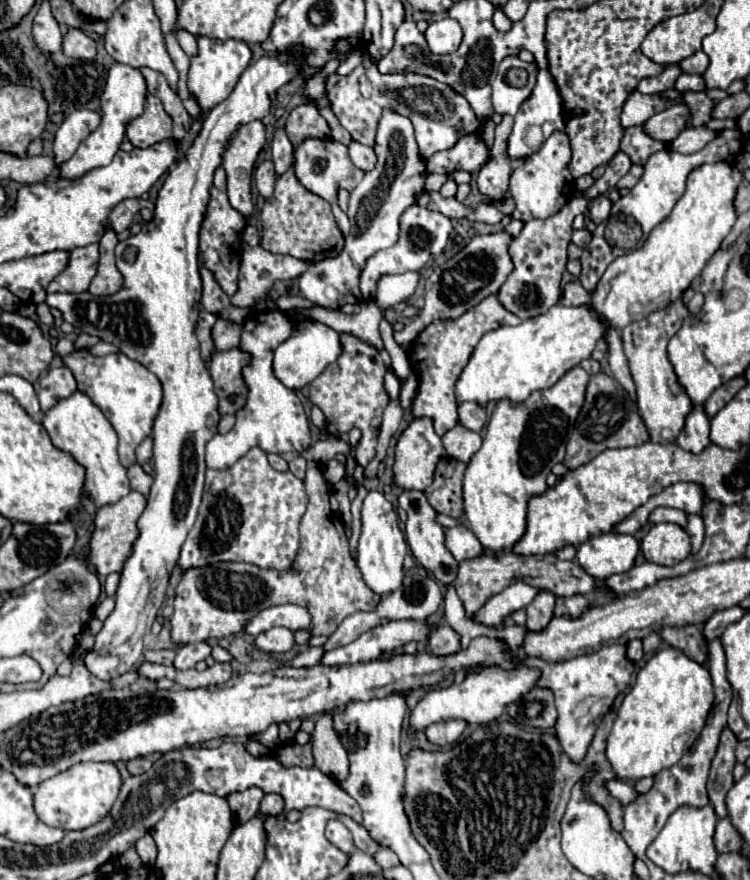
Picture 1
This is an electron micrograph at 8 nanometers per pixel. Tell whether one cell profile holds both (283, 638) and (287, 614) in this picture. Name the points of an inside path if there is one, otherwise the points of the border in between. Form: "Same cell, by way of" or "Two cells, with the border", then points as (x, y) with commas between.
Two cells, with the border (252, 638), (256, 638), (256, 635), (276, 627), (285, 627), (294, 632)

